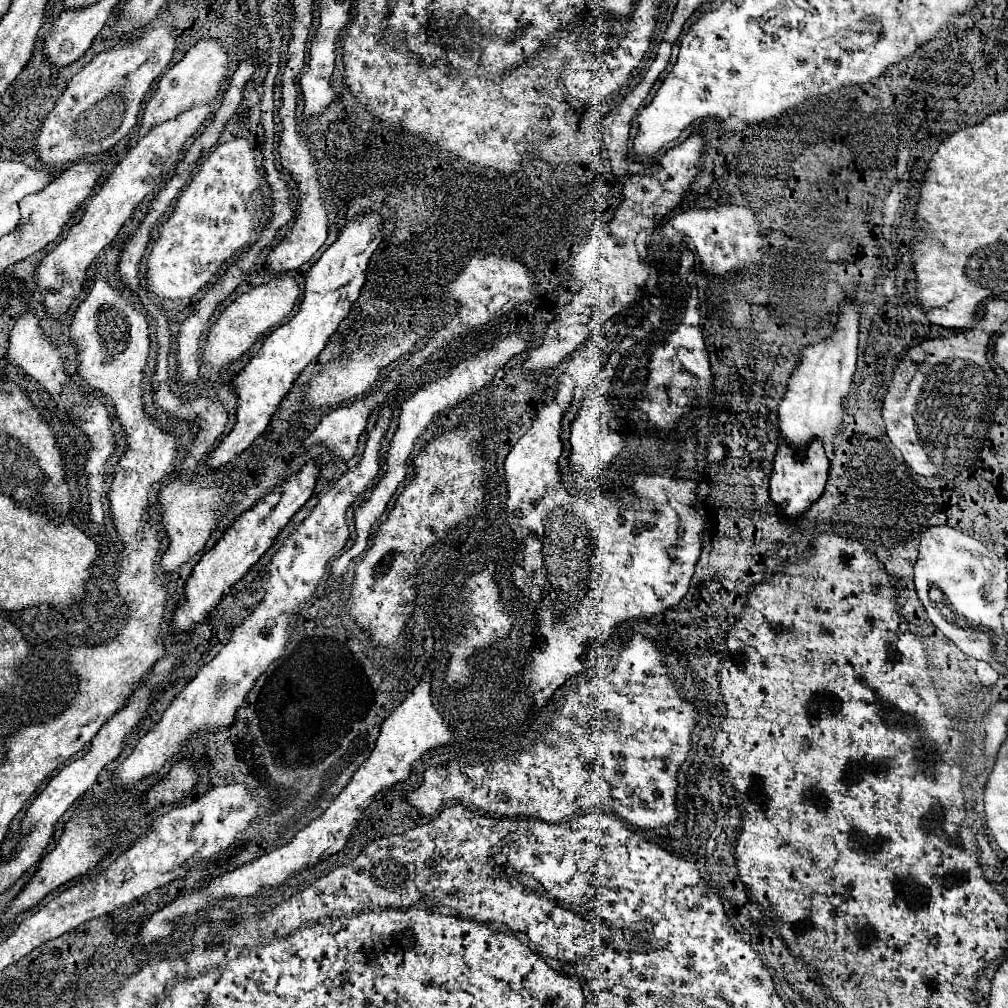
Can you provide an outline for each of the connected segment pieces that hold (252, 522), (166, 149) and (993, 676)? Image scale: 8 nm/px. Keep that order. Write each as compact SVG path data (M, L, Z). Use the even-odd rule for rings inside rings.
M308 461L298 473L284 479L272 493L262 497L252 509L242 513L222 535L222 539L196 563L192 575L186 581L186 597L180 601L174 613L172 631L190 631L200 623L220 601L220 597L262 557L262 553L272 545L278 531L290 521L290 517L312 497L320 469L316 461Z
M202 103L188 111L182 111L178 117L170 121L154 125L132 149L128 149L126 157L118 163L108 181L104 181L100 191L88 199L84 217L70 227L66 239L52 253L48 253L36 269L36 283L44 295L44 305L50 311L50 317L60 319L68 311L72 301L82 291L86 269L92 263L92 259L116 237L120 227L134 215L142 199L158 183L164 181L164 175L178 163L180 149L184 147L184 143L198 131L198 127L210 113L212 103Z
M978 661L976 673L978 673L982 685L994 685L998 681L998 671L994 671L986 661Z

